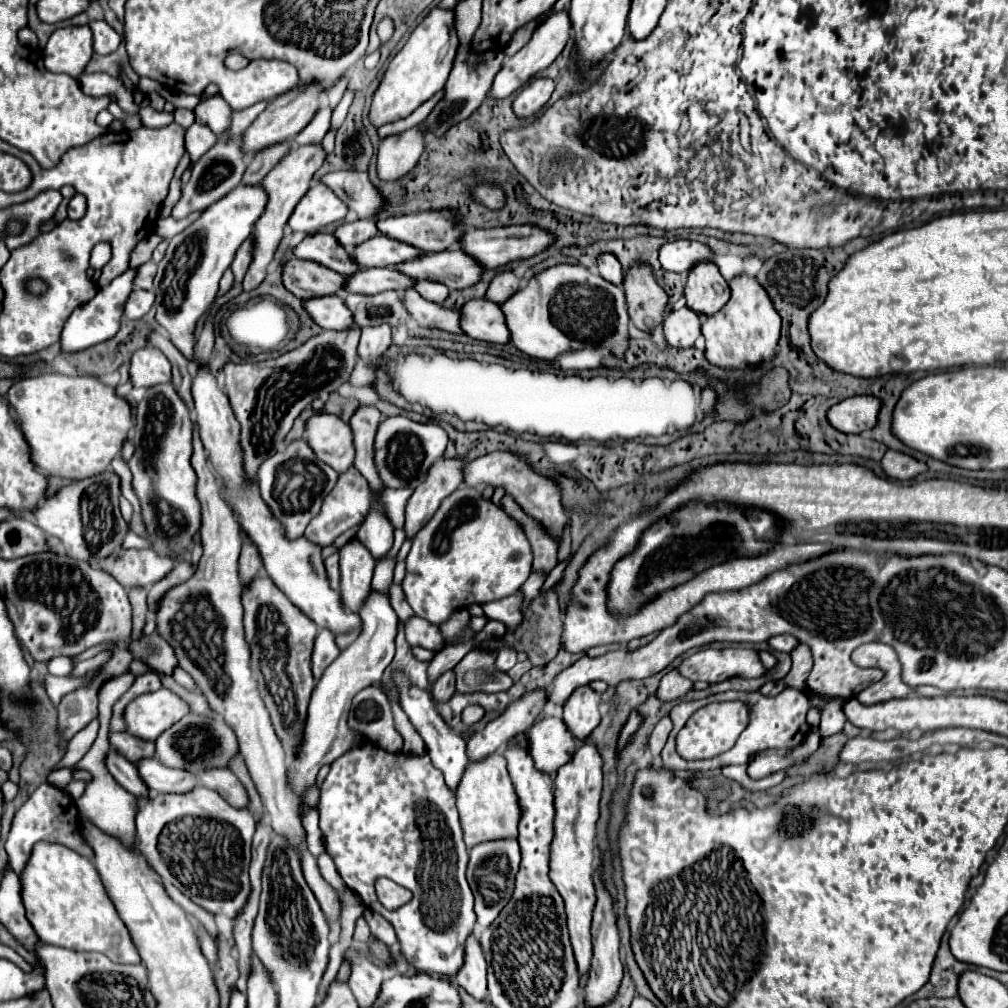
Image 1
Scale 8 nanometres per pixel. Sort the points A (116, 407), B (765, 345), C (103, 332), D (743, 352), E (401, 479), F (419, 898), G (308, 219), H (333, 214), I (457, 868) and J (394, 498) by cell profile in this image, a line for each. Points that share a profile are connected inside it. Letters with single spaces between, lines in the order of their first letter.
A
B D
C
E
F I
G H
J

